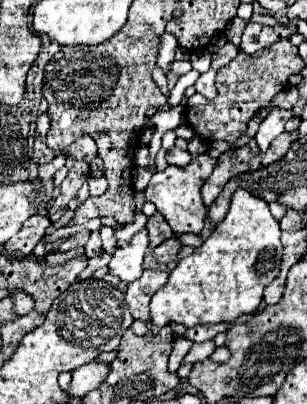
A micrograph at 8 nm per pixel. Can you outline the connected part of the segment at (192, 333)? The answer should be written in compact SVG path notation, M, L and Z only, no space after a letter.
M220 322L220 324L198 324L194 328L186 330L186 338L194 340L194 342L204 342L204 340L212 340L218 332L226 332L230 328L230 324Z

